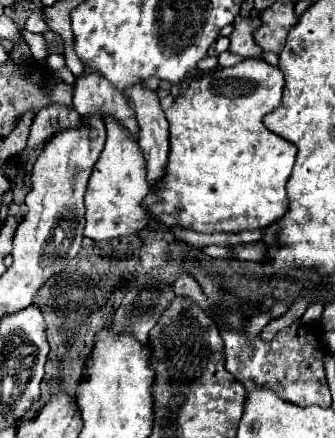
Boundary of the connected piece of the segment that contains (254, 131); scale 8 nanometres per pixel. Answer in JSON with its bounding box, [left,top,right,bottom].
[151,59,297,233]

